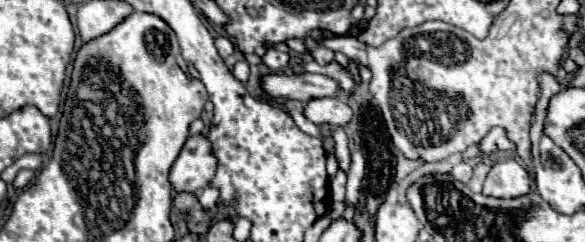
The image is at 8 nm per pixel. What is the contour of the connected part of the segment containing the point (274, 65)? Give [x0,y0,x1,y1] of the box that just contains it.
[262,50,290,70]

